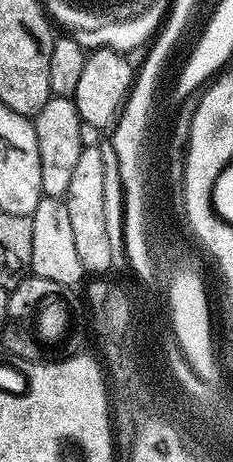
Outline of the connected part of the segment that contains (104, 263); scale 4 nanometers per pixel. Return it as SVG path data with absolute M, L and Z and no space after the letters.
M87 146L80 152L80 160L76 160L76 169L72 171L72 184L68 184L68 192L64 199L68 208L68 217L72 220L72 236L76 240L76 253L80 256L83 271L90 276L105 275L111 269L111 242L108 241L107 217L104 216L104 165L103 157L97 146Z

